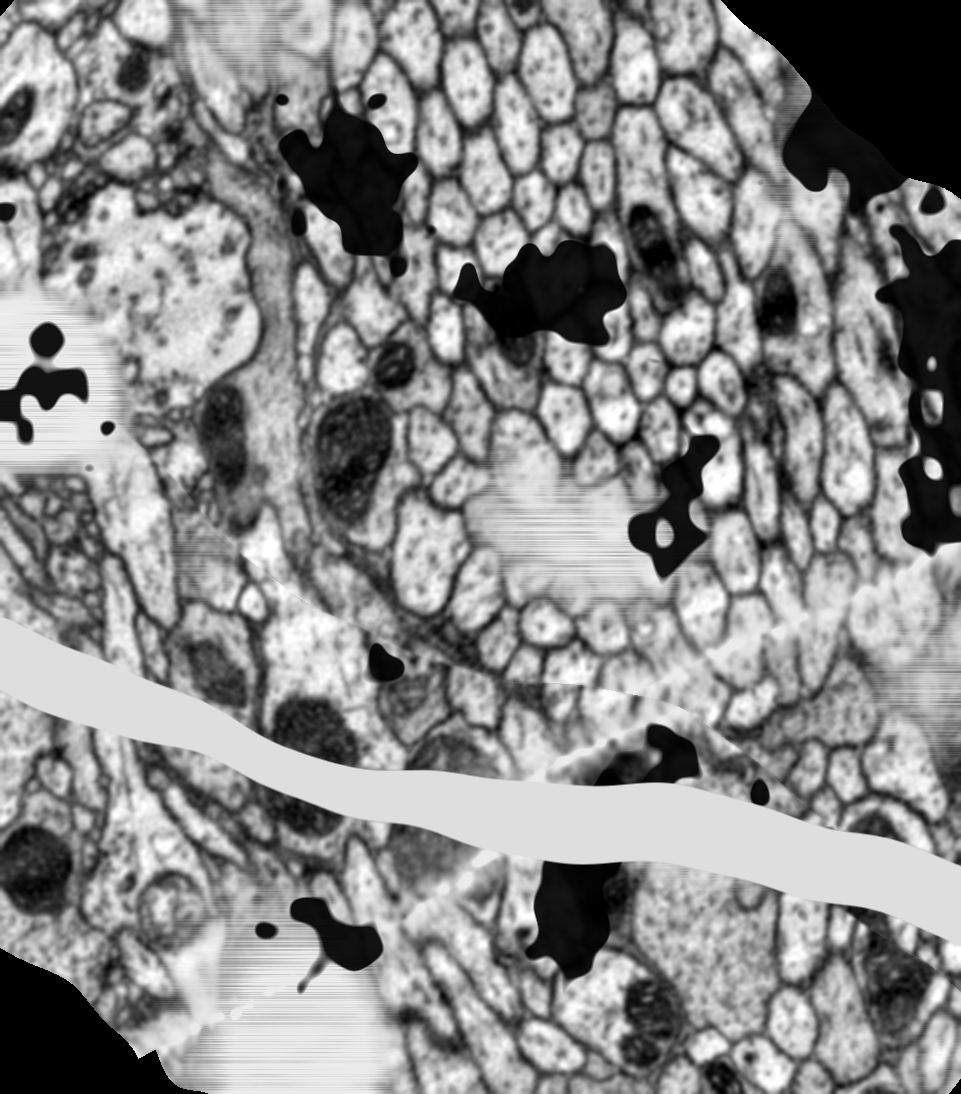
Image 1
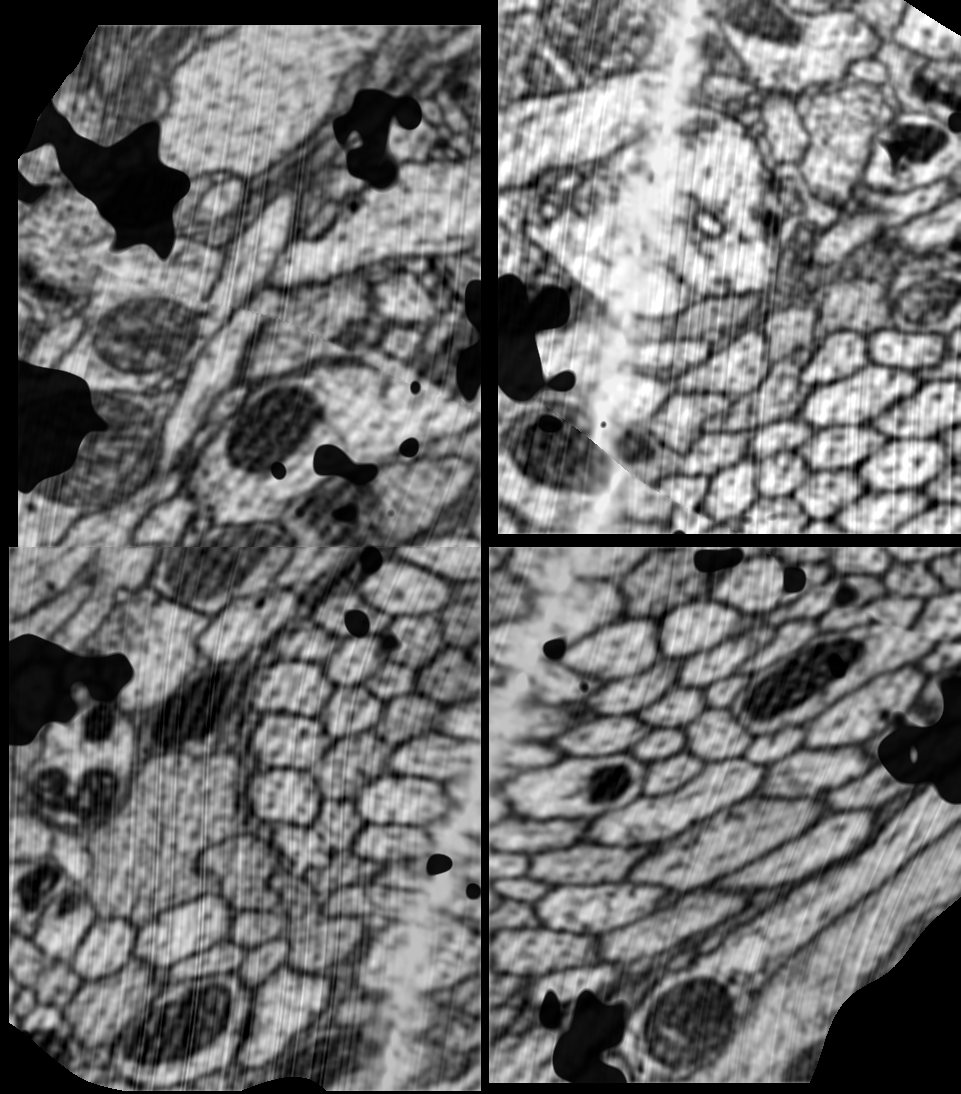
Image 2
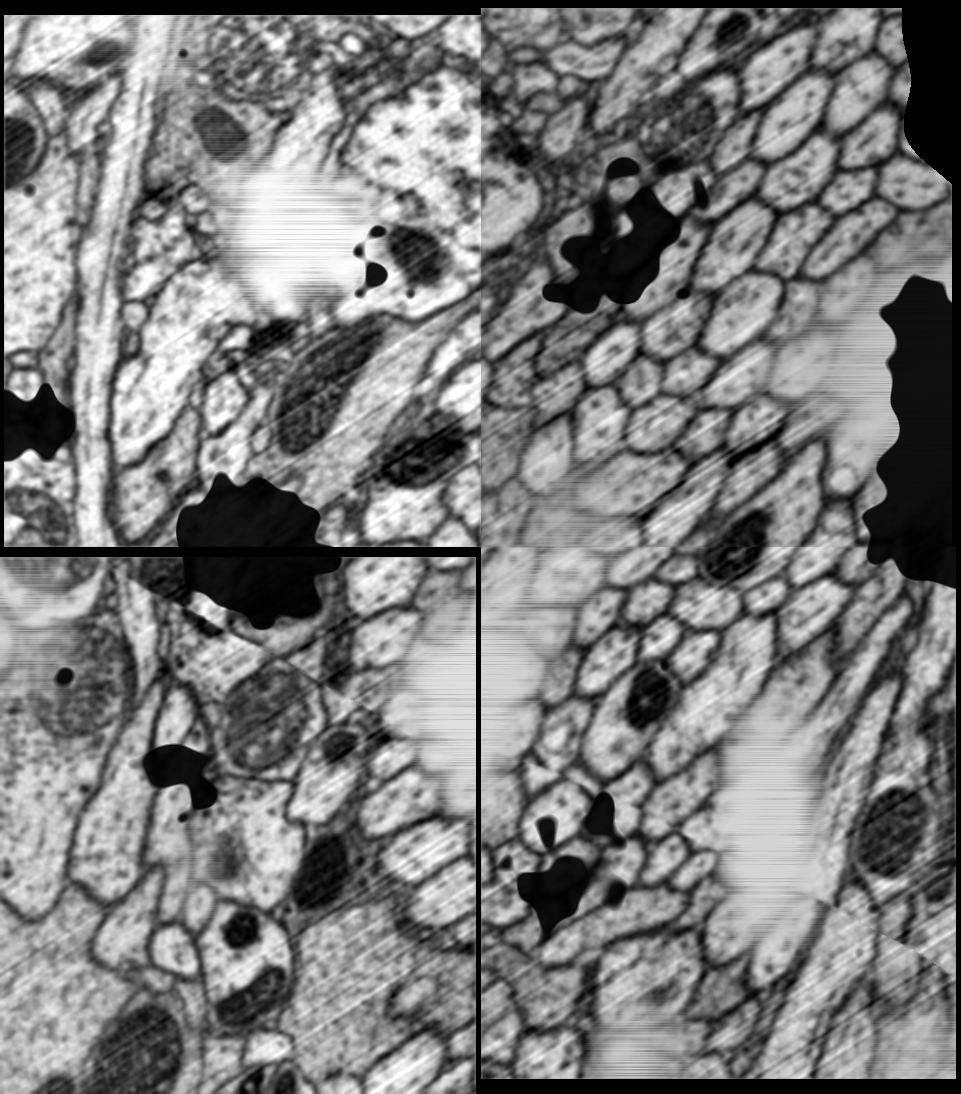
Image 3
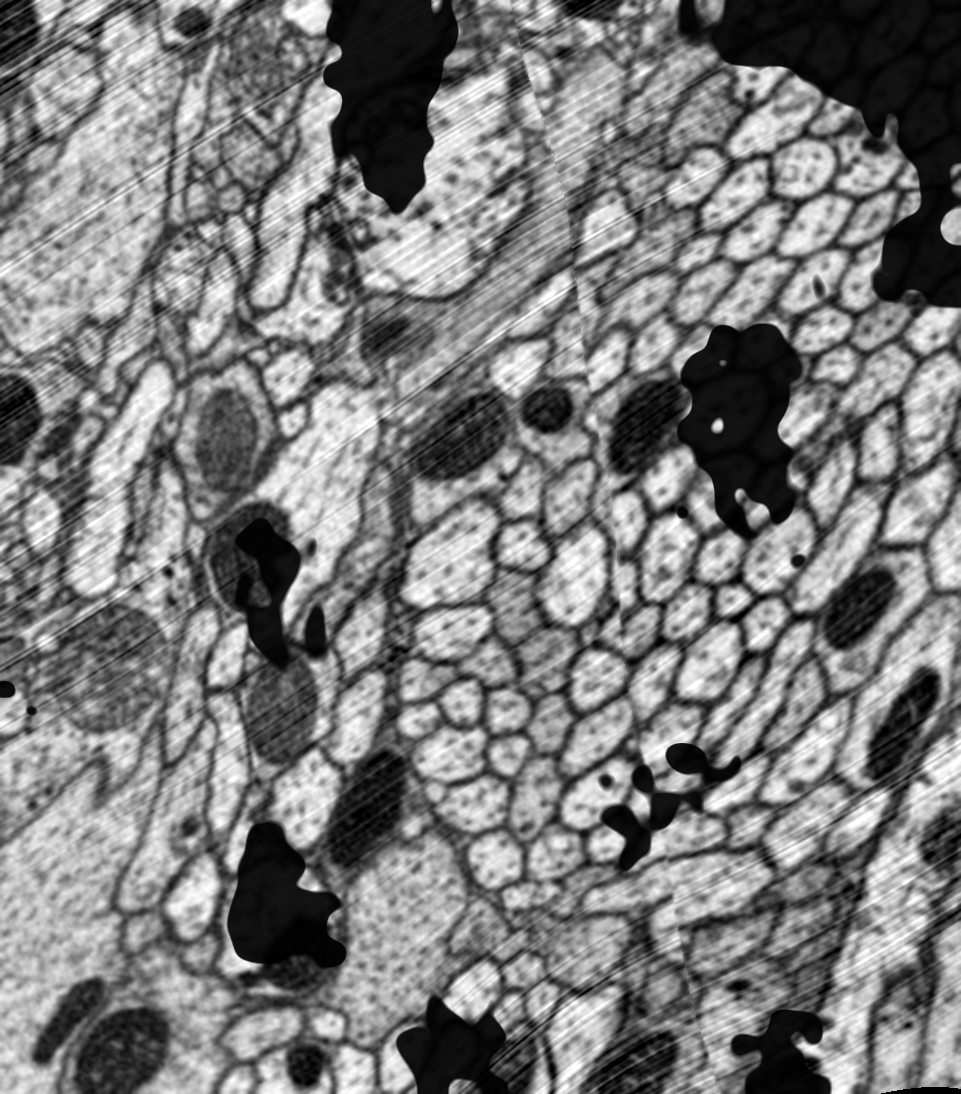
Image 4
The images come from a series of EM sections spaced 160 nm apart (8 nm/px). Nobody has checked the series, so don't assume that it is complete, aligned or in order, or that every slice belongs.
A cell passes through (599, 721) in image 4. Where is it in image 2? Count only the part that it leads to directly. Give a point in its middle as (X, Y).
(437, 756)

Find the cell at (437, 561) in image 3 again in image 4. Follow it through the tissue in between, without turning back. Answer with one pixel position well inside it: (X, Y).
(524, 545)

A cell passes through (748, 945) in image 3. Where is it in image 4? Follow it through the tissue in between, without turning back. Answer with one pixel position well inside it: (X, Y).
(797, 834)

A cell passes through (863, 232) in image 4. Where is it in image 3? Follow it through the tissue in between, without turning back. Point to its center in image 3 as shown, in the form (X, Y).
(800, 306)

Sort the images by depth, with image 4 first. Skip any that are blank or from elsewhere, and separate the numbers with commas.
4, 1, 2, 3

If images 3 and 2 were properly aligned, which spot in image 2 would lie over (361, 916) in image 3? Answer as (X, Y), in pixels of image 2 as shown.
(185, 780)

